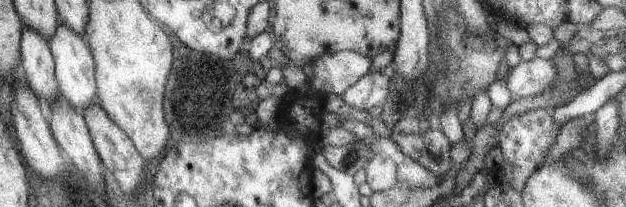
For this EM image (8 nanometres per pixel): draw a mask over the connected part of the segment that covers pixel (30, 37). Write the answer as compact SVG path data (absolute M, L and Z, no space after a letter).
M31 26L22 27L20 37L20 59L21 72L28 83L28 86L35 92L39 99L46 99L51 105L55 100L59 100L59 84L55 75L55 62L48 39L34 30Z

